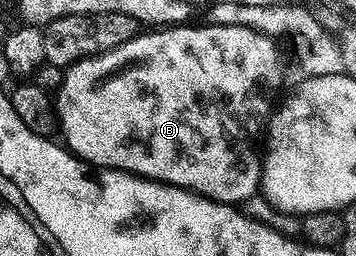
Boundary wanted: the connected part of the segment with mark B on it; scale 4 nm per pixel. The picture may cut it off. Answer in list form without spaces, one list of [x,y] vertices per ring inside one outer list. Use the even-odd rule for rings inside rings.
[[[218,23],[193,26],[145,29],[107,53],[64,68],[65,76],[55,92],[60,138],[78,159],[98,169],[121,168],[128,175],[178,187],[211,202],[241,205],[237,203],[252,200],[261,186],[259,144],[266,134],[277,90],[285,79],[281,55],[274,40],[250,27]],[[97,91],[129,91],[125,103],[109,111],[107,123],[105,115],[97,115],[101,113],[97,111]],[[109,121],[117,121],[118,129],[113,129]],[[119,121],[125,123],[124,132],[119,129]],[[123,138],[125,147],[113,147]]]

